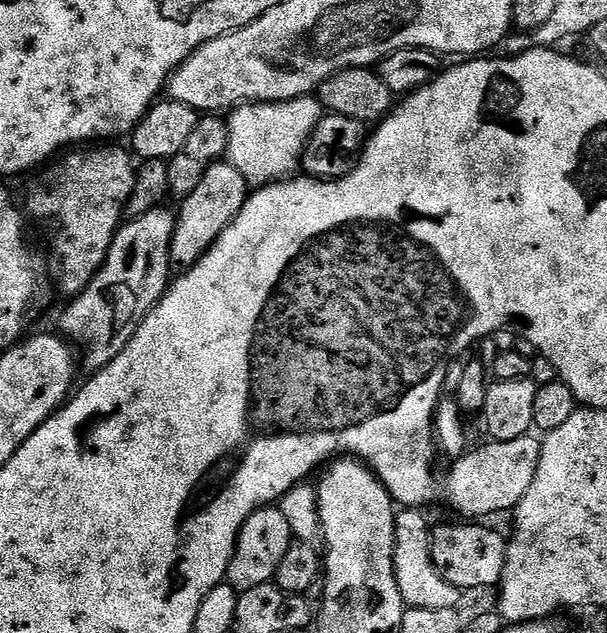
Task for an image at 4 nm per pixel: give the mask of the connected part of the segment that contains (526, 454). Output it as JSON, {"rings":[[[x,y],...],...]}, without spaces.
{"rings":[[[527,435],[519,436],[514,442],[484,442],[481,448],[473,447],[467,454],[453,459],[448,481],[444,484],[449,506],[461,512],[464,518],[484,518],[480,516],[492,516],[495,512],[511,513],[530,488],[538,468],[540,444],[532,439]]]}

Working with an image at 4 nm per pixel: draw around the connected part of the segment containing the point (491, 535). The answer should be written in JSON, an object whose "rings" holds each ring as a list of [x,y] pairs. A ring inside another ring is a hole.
{"rings":[[[480,522],[460,523],[464,524],[444,524],[441,528],[431,529],[429,554],[437,574],[461,590],[499,585],[504,568],[505,537],[500,537],[492,528],[483,528]]]}

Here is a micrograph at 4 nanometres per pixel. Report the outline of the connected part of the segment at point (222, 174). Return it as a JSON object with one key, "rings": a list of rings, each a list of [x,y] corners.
{"rings":[[[227,162],[209,165],[194,190],[179,201],[180,213],[175,213],[175,228],[168,243],[168,259],[177,269],[187,270],[196,264],[211,247],[213,241],[224,232],[226,226],[240,212],[250,195],[250,186]]]}

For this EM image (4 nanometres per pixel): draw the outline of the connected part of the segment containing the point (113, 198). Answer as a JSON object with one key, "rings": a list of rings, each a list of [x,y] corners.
{"rings":[[[84,146],[79,150],[65,151],[59,158],[53,159],[28,188],[27,215],[52,227],[50,276],[60,283],[61,290],[68,292],[67,294],[82,291],[100,268],[108,253],[108,247],[116,237],[116,229],[122,223],[120,214],[122,216],[125,213],[129,194],[136,181],[136,164],[133,157],[120,148],[108,147],[112,146]]]}

